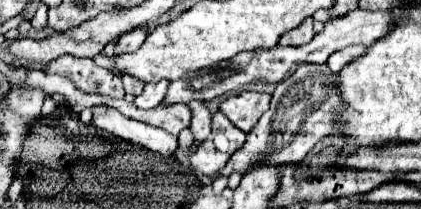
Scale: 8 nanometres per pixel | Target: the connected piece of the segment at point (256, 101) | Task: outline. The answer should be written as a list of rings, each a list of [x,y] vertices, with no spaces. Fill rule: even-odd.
[[[241,93],[237,97],[229,97],[221,103],[221,113],[241,131],[249,133],[251,127],[259,121],[259,117],[269,107],[267,93]]]

